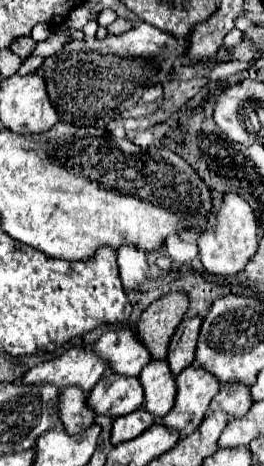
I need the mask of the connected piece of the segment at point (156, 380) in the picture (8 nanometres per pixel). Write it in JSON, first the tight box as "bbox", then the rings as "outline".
{"bbox":[140,361,174,417],"outline":[[[150,361],[142,373],[140,383],[144,387],[144,409],[162,417],[174,407],[174,377],[168,369],[168,361]]]}

